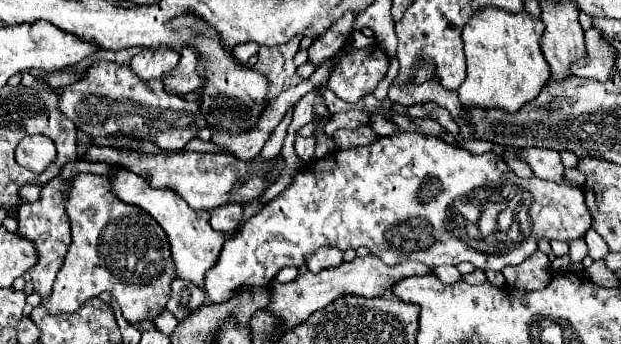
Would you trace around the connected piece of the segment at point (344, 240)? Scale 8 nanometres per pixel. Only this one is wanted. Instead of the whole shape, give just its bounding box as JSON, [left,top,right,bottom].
[205,133,591,303]

